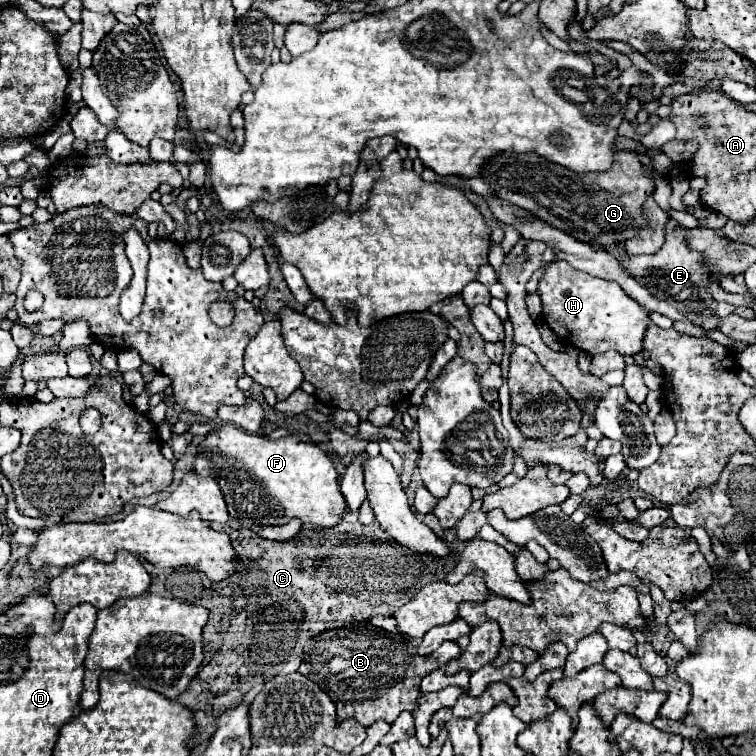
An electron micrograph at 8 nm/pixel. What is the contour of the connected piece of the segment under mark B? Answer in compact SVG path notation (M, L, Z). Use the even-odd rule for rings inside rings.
M352 622L310 638L304 644L298 670L332 698L340 722L356 718L362 726L370 726L376 720L392 724L404 710L414 712L420 696L420 680L436 668L440 668L436 656L420 656L418 646L408 636L376 628L368 622Z

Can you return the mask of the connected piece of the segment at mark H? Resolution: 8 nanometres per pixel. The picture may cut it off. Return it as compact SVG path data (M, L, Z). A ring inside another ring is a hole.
M554 260L544 266L538 292L544 308L542 314L546 316L544 322L564 344L570 342L588 354L616 350L622 356L634 356L642 350L642 338L650 324L648 312L616 282L576 270L566 260Z

